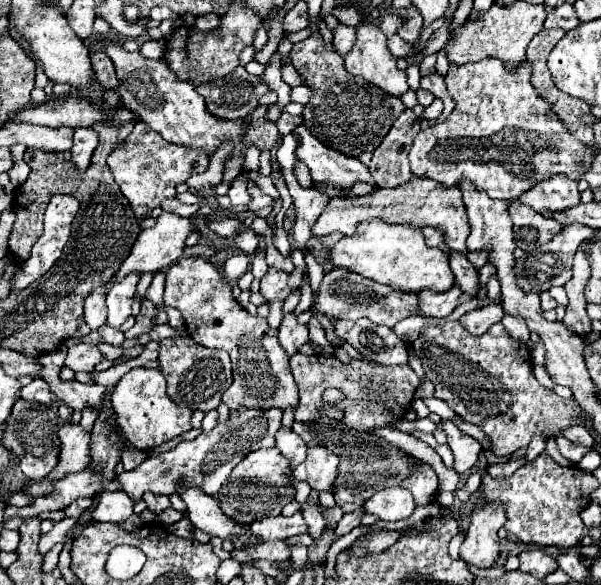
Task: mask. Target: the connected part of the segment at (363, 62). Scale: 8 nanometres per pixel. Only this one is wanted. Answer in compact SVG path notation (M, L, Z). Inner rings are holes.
M364 21L362 25L356 27L356 43L344 55L344 67L346 67L348 73L364 77L366 81L378 85L380 89L384 89L390 95L400 97L402 93L406 93L410 89L408 83L406 83L406 73L396 67L396 57L386 47L386 35L372 22Z

